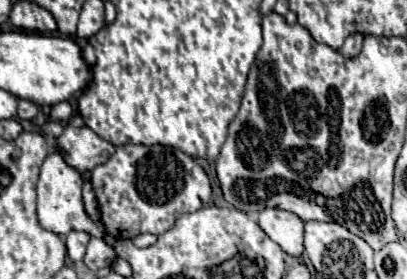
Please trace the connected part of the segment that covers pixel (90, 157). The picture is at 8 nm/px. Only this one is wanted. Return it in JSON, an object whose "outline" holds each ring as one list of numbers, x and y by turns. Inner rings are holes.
{"outline":[[66,127,62,137,56,139,56,145,62,145,66,149,66,161,74,165,80,173,92,171,96,165,102,165,110,159,110,155,116,151,116,147,96,135,90,127]]}

